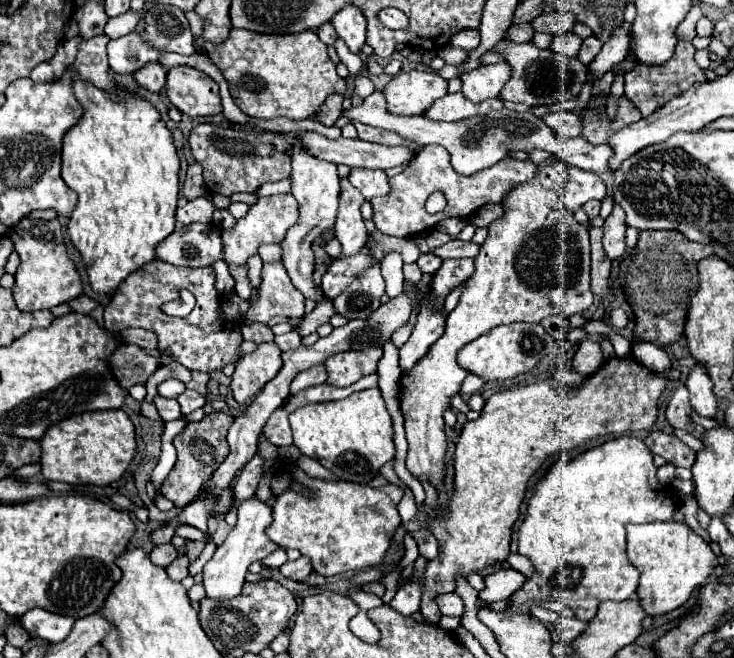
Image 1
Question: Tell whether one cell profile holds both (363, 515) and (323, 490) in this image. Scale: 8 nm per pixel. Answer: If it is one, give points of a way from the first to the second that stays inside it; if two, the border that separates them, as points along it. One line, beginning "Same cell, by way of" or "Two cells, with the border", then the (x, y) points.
Same cell, by way of (361, 517), (348, 515)

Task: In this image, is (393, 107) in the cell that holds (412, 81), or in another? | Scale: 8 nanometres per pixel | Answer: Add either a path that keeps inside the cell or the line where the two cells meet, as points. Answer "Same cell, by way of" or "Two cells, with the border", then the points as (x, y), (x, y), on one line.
Same cell, by way of (410, 105)

